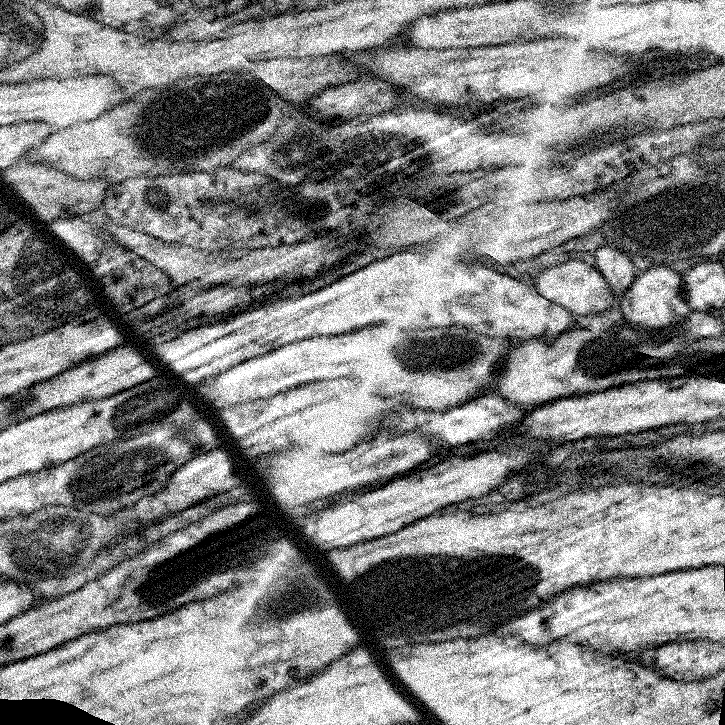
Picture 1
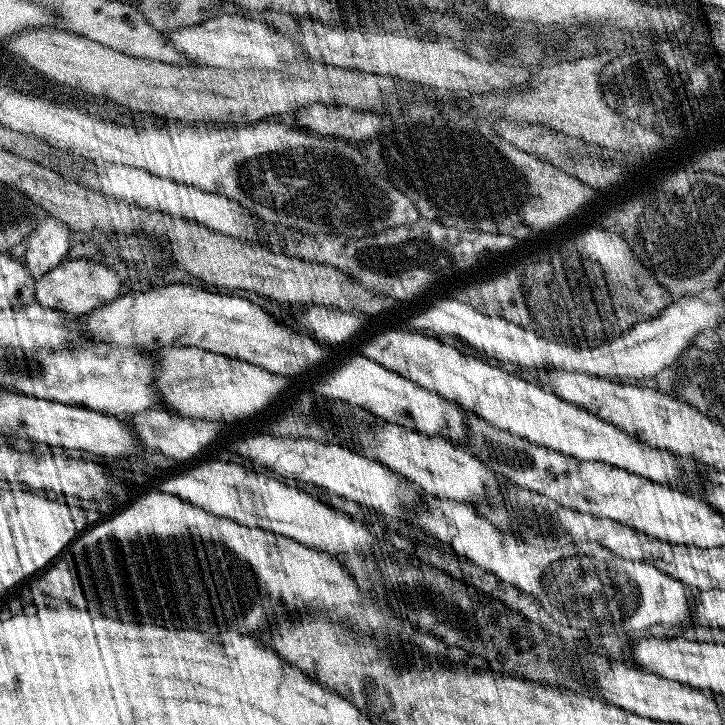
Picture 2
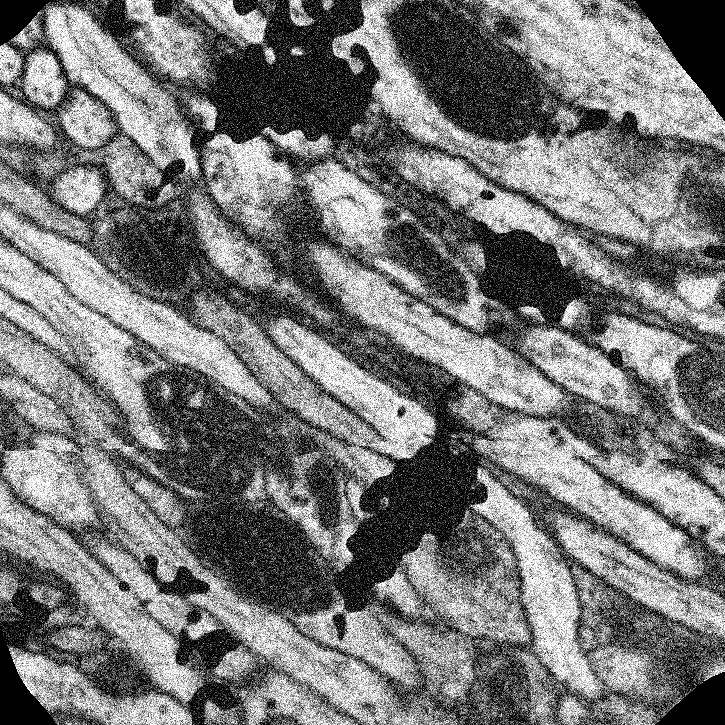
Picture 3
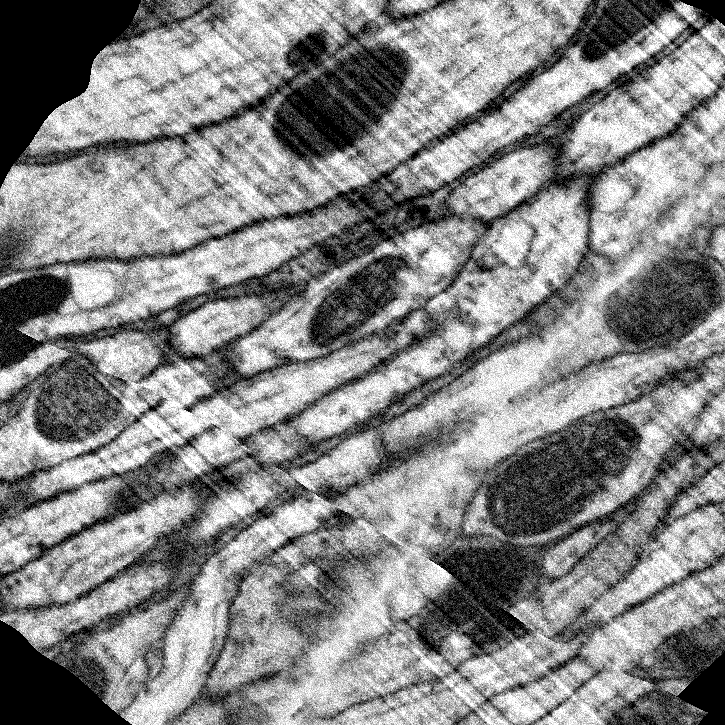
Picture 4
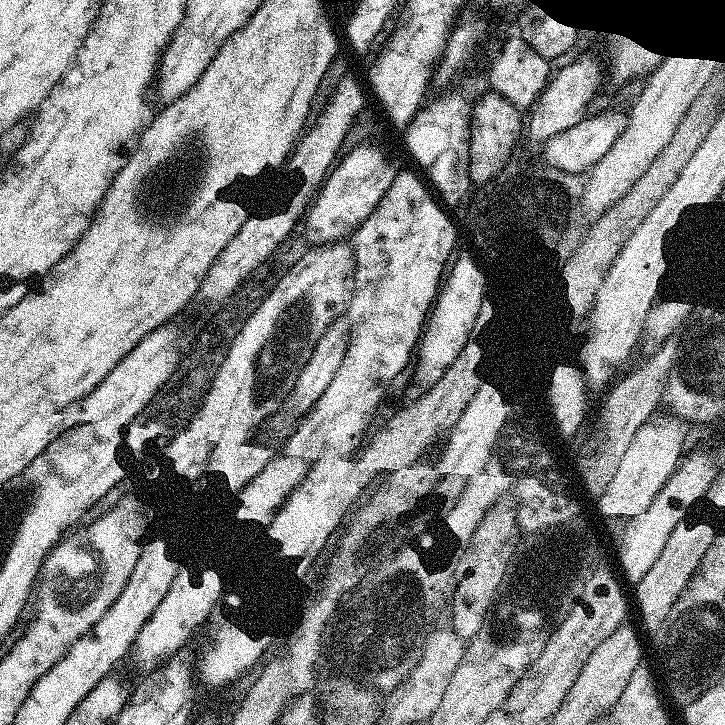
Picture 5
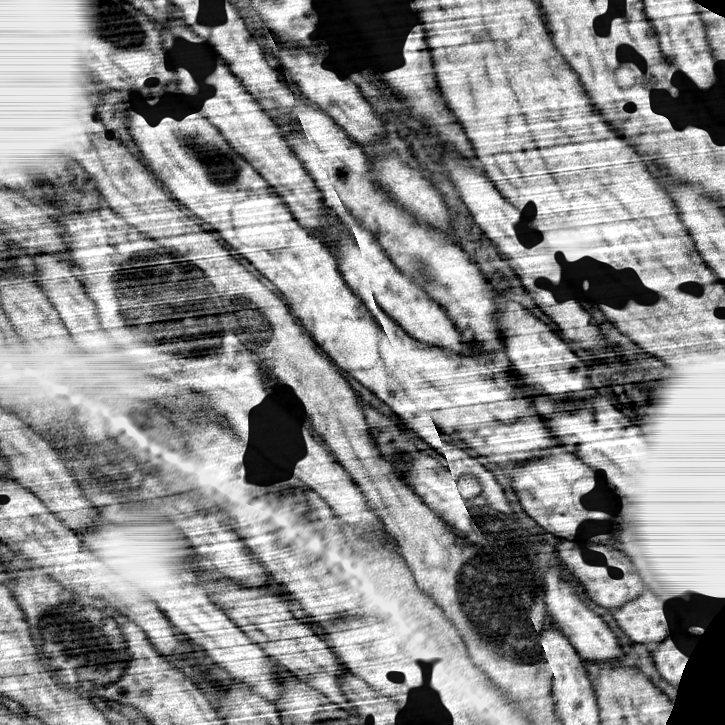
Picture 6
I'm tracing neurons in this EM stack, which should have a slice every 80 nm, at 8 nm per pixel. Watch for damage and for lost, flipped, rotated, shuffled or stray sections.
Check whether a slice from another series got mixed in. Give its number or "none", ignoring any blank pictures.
none

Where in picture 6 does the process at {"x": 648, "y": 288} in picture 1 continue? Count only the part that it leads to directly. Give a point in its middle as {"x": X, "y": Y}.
{"x": 646, "y": 617}

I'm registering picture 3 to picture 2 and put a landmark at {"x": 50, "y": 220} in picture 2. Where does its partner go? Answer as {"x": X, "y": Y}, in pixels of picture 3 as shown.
{"x": 74, "y": 204}

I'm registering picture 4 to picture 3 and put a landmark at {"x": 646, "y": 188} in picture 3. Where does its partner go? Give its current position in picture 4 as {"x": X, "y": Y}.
{"x": 153, "y": 193}

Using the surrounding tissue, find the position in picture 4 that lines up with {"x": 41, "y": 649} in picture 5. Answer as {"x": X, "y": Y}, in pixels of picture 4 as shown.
{"x": 11, "y": 449}

